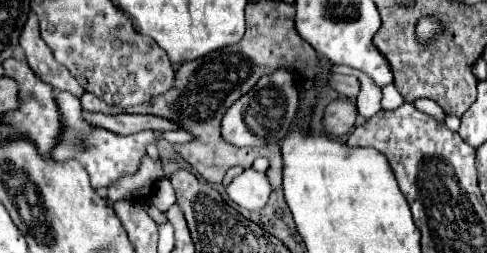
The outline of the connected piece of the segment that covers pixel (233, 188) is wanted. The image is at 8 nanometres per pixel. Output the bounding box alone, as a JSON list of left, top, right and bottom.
[228,168,272,210]

